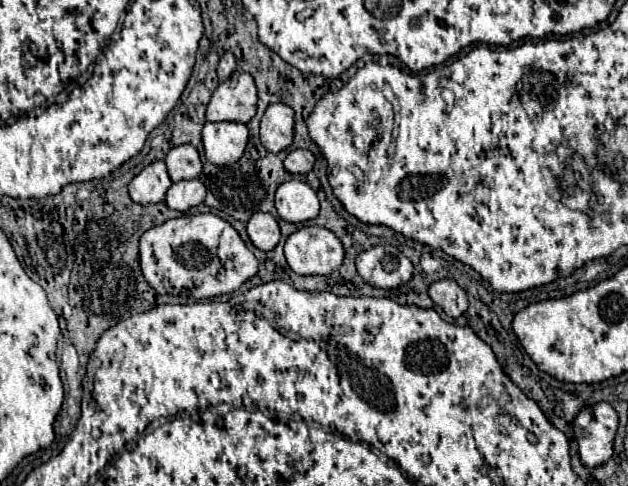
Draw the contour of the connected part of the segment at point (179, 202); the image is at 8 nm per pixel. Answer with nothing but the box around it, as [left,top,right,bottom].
[167,179,205,211]

